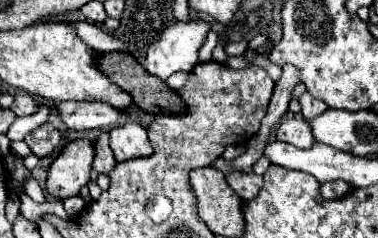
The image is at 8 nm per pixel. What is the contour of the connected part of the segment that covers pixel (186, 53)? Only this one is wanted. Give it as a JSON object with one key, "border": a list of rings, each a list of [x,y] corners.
{"border":[[[202,19],[174,21],[164,33],[148,47],[146,71],[168,79],[172,73],[190,71],[198,63],[198,51],[206,41],[210,25]]]}

